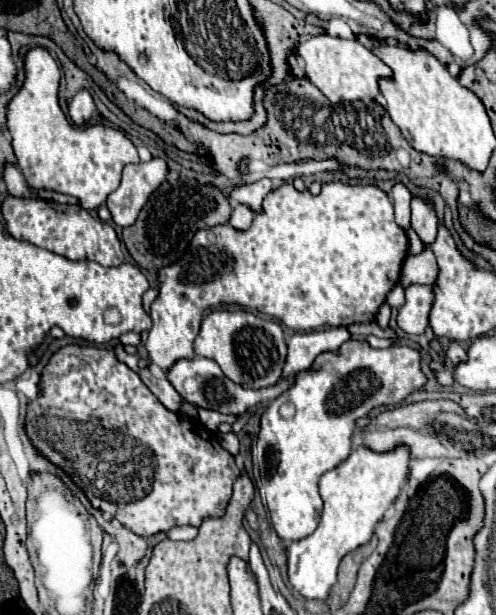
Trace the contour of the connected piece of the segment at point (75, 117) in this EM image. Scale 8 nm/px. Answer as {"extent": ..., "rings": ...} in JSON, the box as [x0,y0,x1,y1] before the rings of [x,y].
{"extent":[68,89,96,127],"rings":[[[80,89],[80,91],[74,95],[72,103],[68,105],[68,115],[70,115],[70,119],[72,119],[72,123],[74,123],[76,127],[82,127],[82,125],[86,125],[86,123],[90,121],[94,109],[96,109],[96,107],[94,107],[94,101],[92,101],[90,93],[88,93],[86,89]]]}

